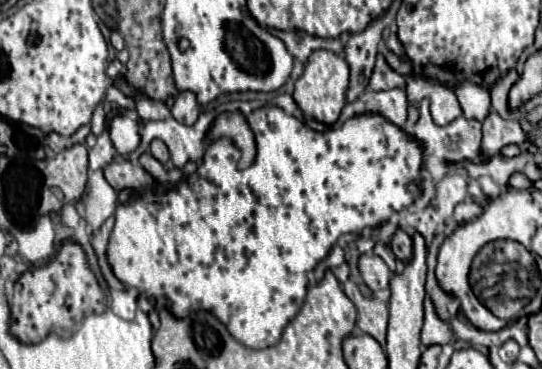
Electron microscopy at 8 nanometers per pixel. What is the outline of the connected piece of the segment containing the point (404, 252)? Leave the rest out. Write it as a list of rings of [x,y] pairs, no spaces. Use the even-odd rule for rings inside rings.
[[[401,229],[395,231],[395,235],[391,237],[391,251],[397,259],[409,261],[411,259],[411,237]]]

